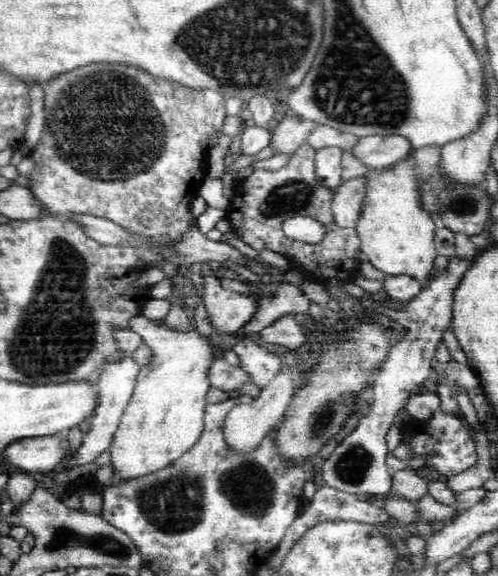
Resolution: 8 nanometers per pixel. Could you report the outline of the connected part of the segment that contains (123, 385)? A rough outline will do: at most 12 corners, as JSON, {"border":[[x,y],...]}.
{"border":[[123,357],[103,367],[92,426],[66,469],[110,448],[141,365]]}

